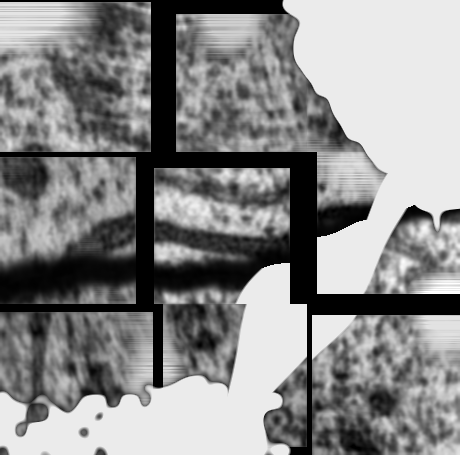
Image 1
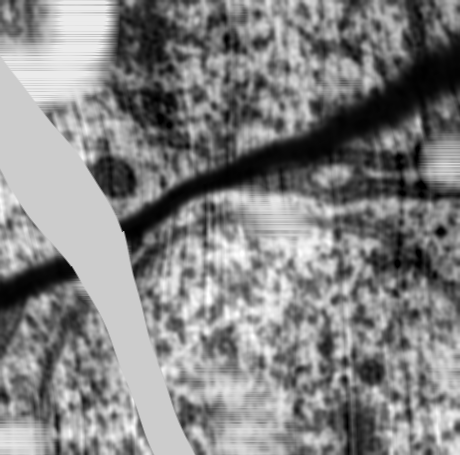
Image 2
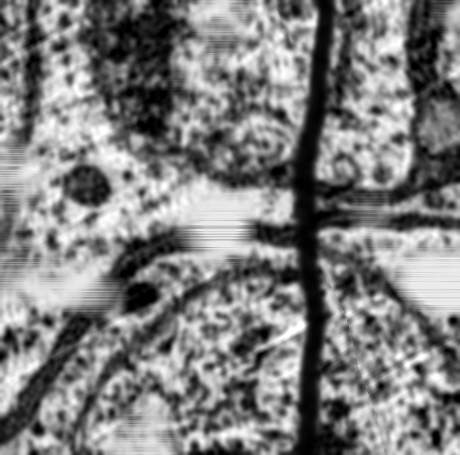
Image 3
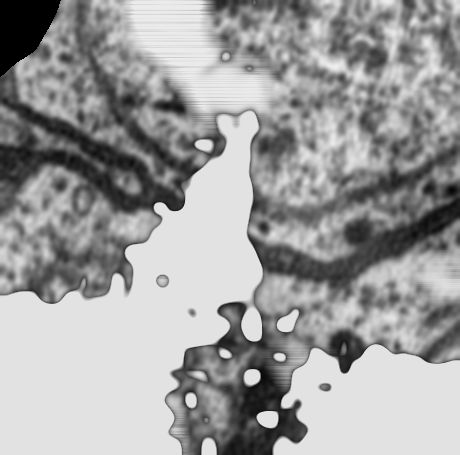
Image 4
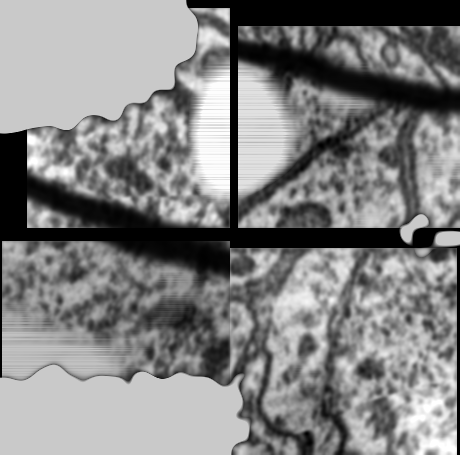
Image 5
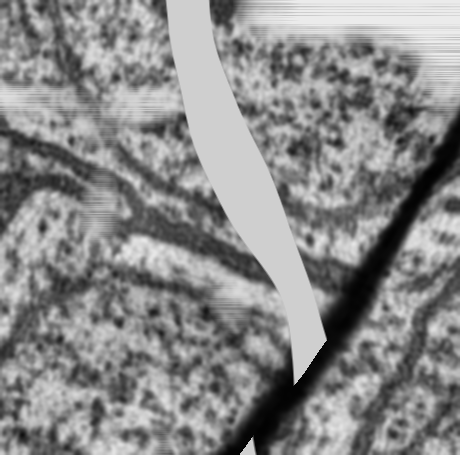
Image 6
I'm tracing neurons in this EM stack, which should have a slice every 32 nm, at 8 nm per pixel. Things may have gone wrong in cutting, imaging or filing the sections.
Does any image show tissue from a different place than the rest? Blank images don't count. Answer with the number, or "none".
5

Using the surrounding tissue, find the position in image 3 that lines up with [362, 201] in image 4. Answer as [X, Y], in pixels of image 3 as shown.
[149, 327]

